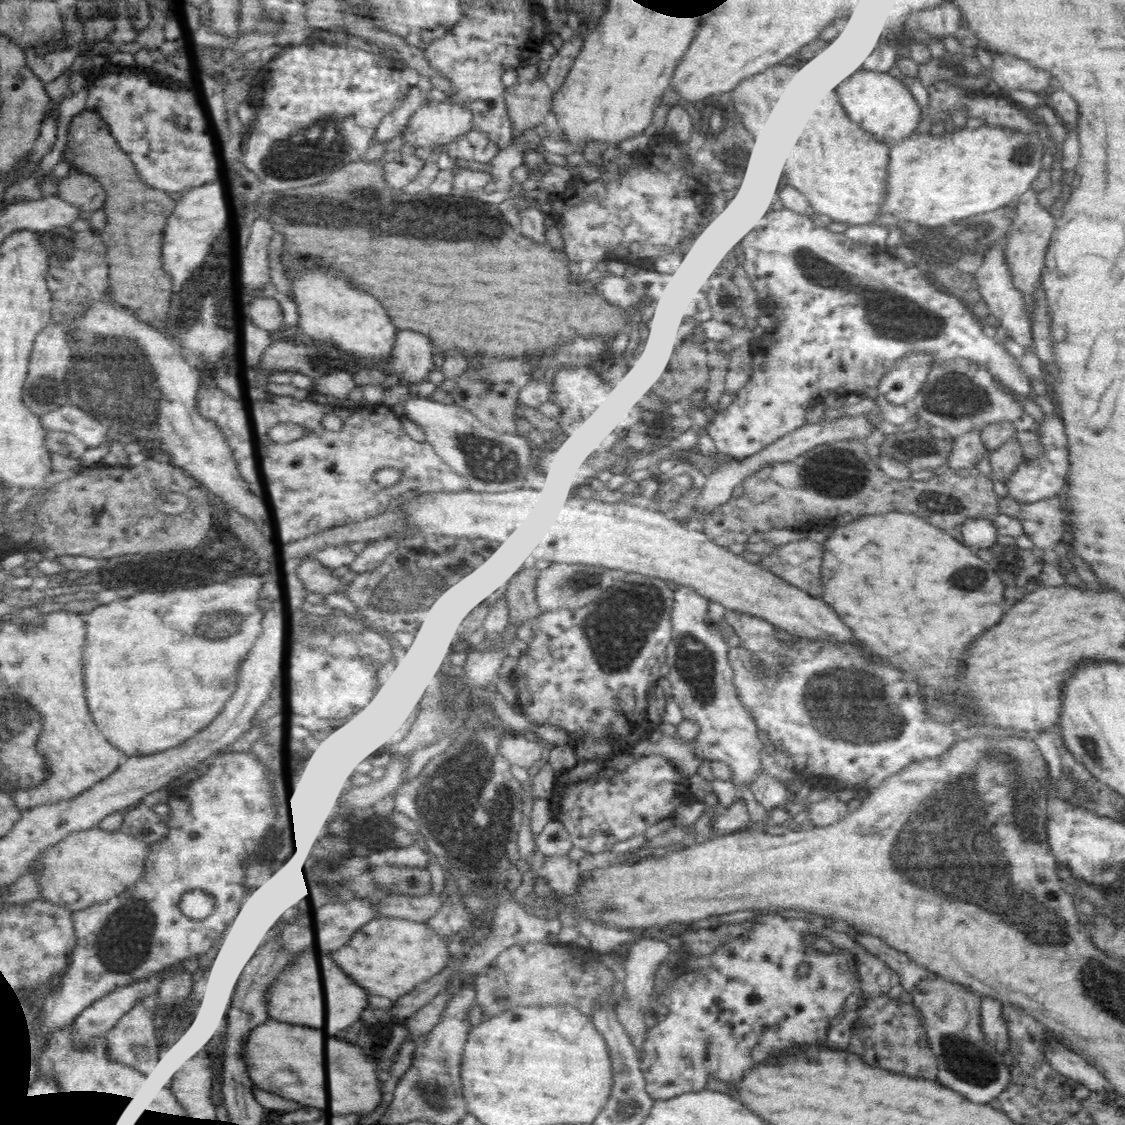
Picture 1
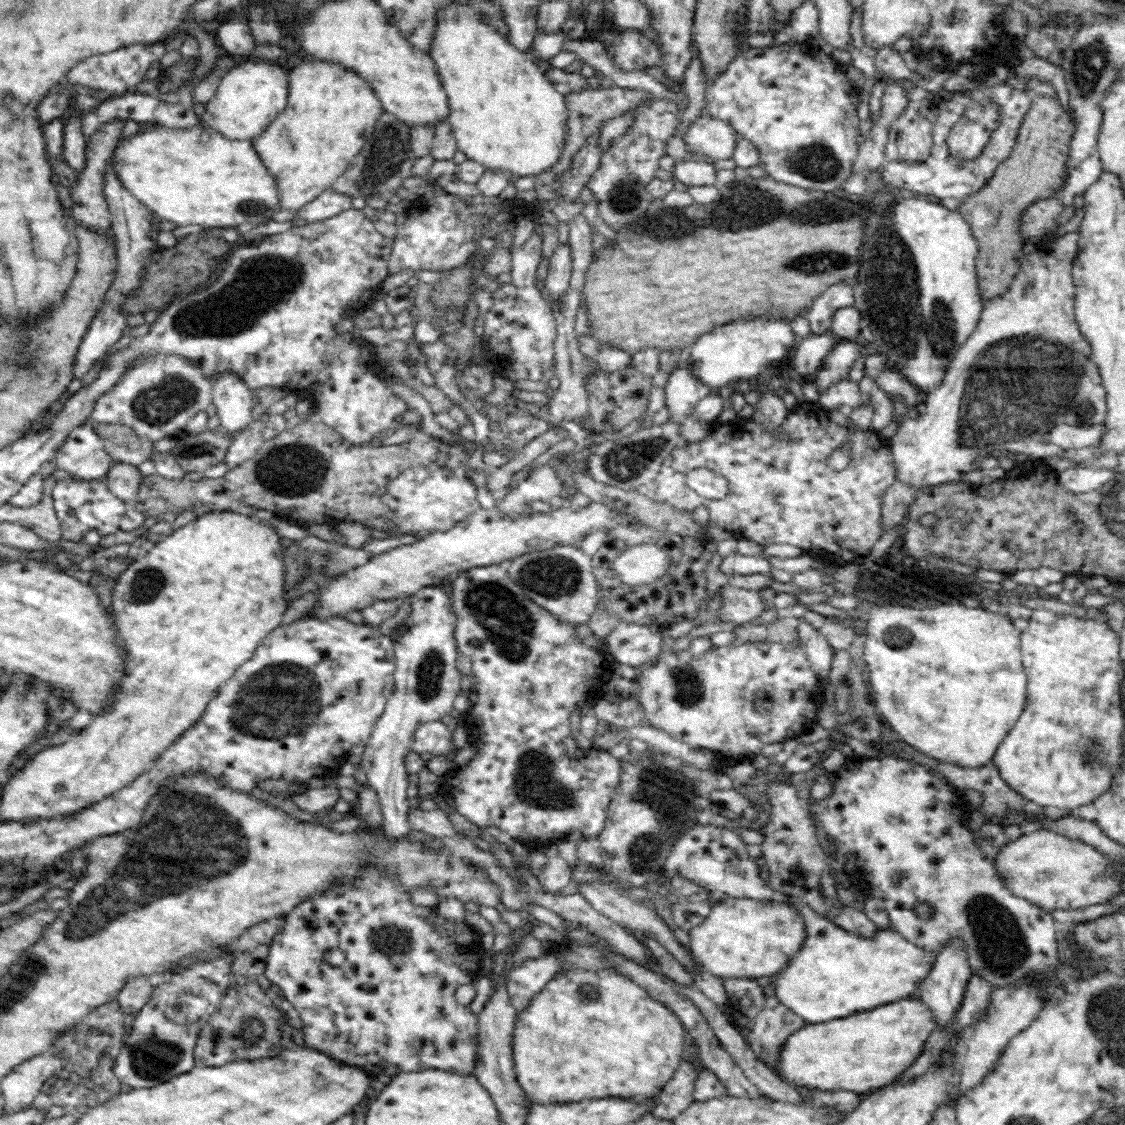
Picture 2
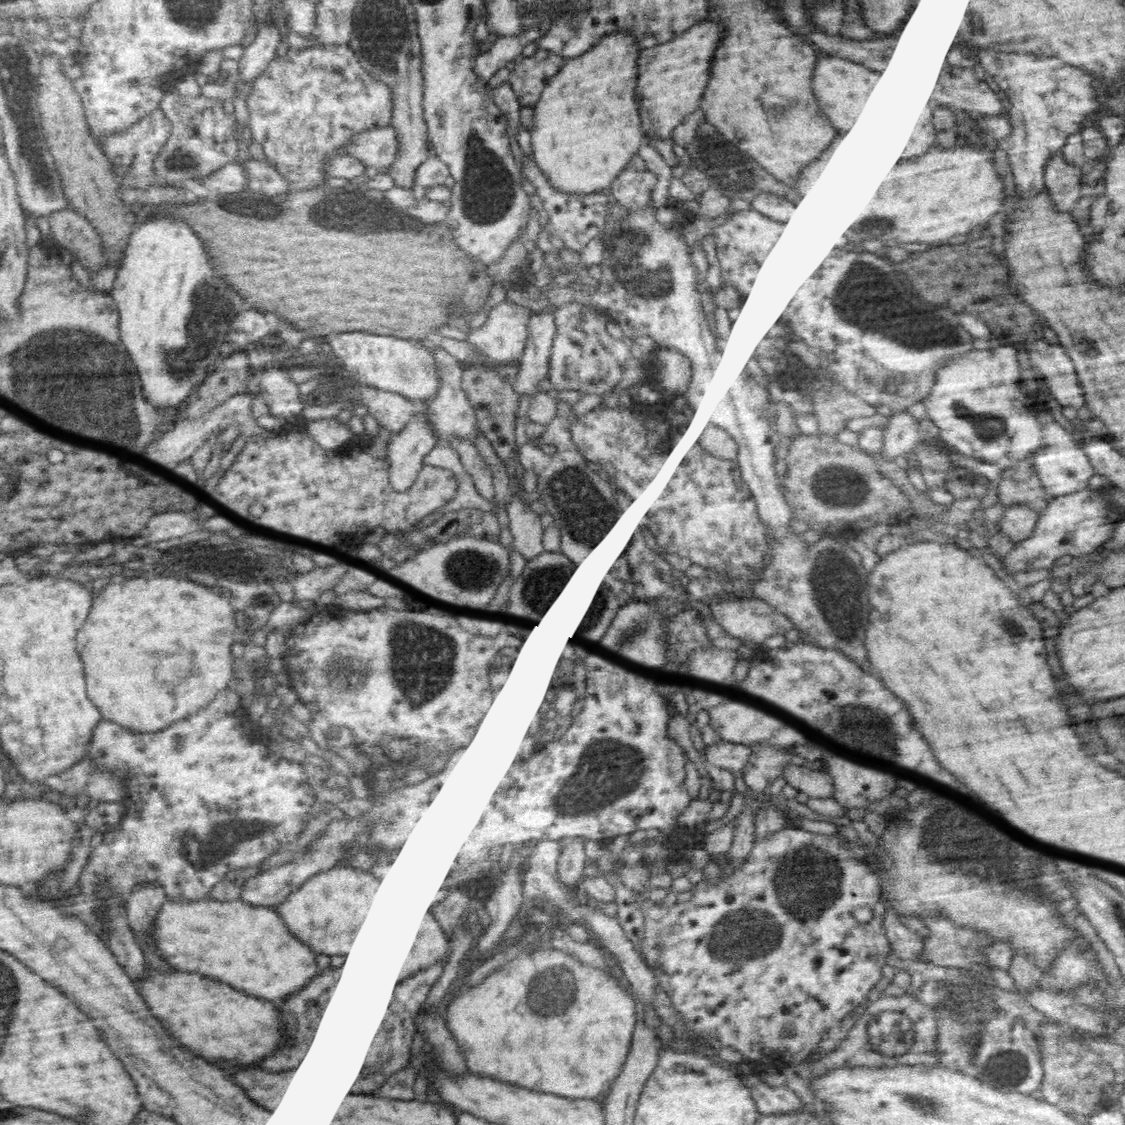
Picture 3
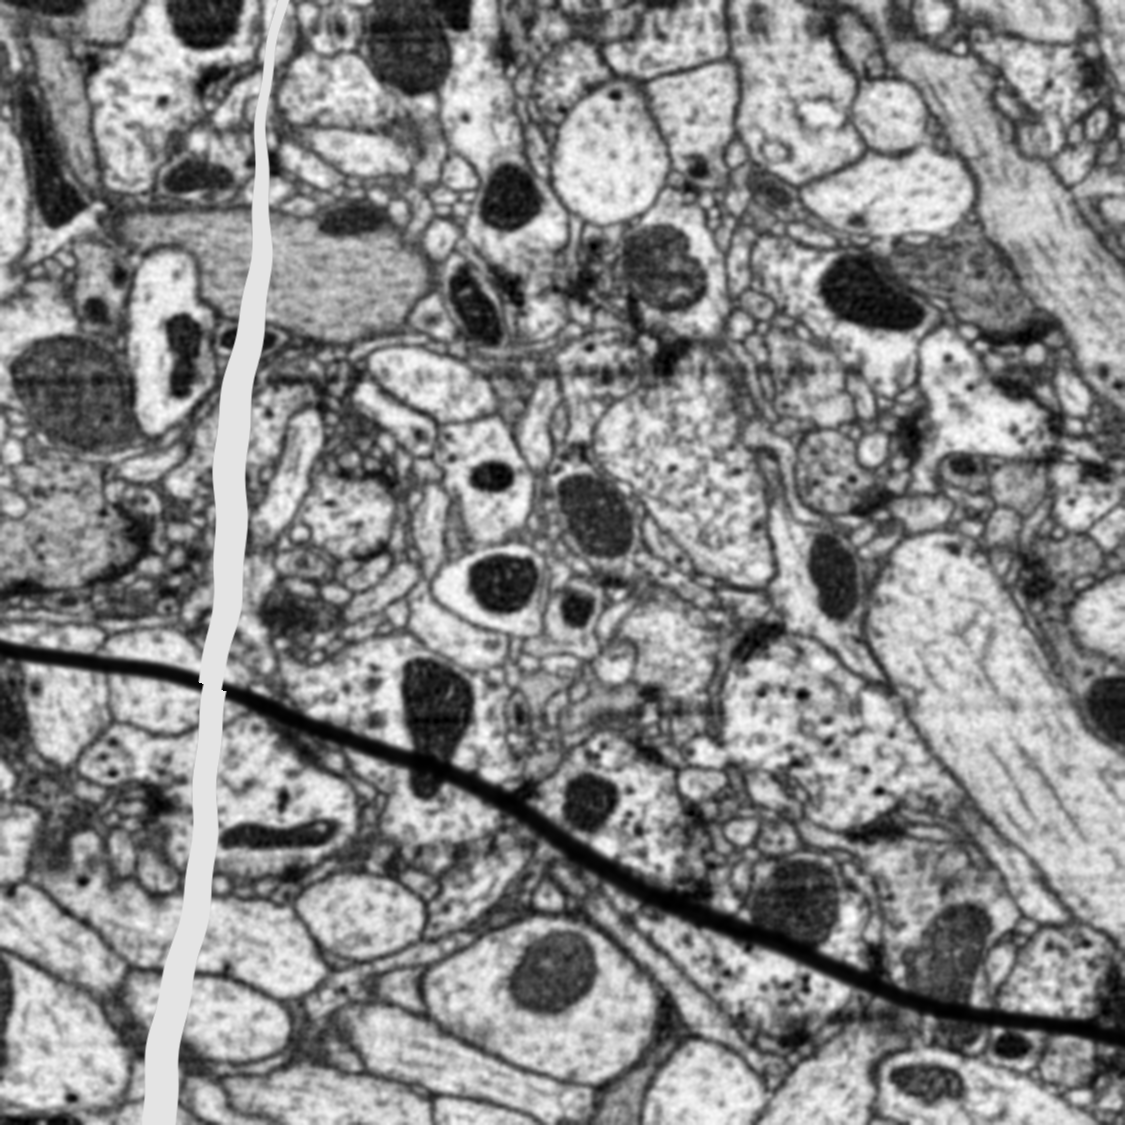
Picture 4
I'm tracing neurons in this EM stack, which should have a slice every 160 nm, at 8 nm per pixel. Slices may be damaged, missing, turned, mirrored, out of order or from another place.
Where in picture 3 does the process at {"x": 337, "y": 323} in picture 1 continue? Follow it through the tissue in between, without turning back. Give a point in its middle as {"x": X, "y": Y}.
{"x": 397, "y": 365}

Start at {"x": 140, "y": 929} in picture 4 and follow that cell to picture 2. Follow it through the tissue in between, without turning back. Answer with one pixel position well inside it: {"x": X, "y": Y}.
{"x": 835, "y": 974}

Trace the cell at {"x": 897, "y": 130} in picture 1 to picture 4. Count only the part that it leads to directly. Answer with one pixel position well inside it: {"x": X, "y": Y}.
{"x": 889, "y": 113}

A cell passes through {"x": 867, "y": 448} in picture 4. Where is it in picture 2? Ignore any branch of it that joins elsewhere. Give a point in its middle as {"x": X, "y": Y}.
{"x": 233, "y": 399}

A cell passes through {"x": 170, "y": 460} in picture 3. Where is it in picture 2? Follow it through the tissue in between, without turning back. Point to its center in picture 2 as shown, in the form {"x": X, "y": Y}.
{"x": 845, "y": 393}

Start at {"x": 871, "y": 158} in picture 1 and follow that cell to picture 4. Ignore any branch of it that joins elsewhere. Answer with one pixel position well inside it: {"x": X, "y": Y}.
{"x": 782, "y": 50}

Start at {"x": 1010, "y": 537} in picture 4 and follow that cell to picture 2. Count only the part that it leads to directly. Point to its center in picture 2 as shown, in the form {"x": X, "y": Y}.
{"x": 122, "y": 479}

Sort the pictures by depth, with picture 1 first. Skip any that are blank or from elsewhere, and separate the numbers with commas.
1, 2, 3, 4

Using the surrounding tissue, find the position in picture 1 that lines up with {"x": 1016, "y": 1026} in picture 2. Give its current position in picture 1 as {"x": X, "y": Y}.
{"x": 110, "y": 1021}

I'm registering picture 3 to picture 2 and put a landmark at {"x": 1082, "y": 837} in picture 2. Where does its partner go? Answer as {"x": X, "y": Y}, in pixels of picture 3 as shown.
{"x": 19, "y": 816}

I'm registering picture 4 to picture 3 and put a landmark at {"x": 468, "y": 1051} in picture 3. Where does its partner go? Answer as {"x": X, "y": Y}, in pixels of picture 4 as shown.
{"x": 459, "y": 1034}

